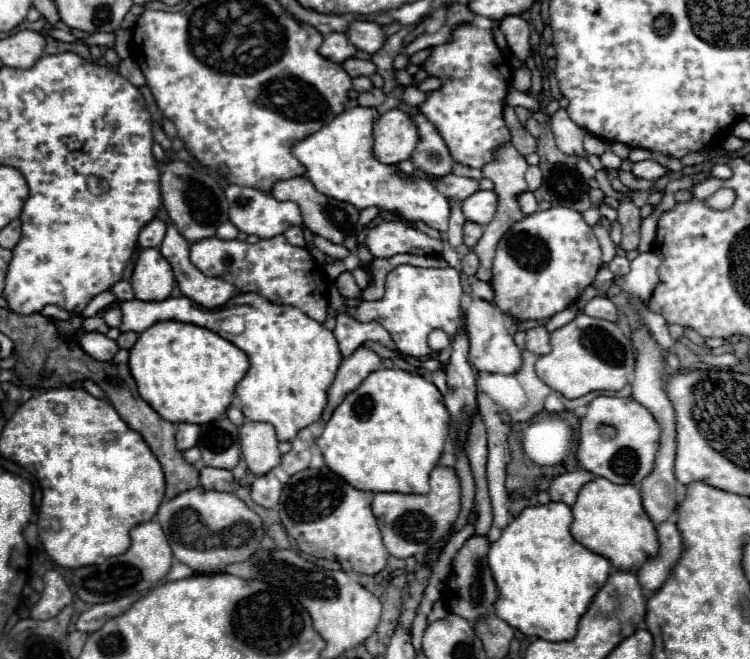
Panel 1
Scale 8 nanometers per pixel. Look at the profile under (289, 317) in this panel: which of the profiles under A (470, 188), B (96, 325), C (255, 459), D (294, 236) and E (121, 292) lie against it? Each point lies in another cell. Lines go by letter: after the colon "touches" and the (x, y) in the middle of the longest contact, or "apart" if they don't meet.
A: apart
B: touches (92, 315)
C: touches (268, 423)
D: apart
E: touches (118, 299)

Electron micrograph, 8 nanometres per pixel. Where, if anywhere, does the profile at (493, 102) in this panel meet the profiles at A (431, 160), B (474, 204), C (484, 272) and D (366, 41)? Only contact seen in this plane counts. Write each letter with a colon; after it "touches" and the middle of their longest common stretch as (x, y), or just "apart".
A: touches (438, 133)
B: apart
C: touches (494, 155)
D: apart

